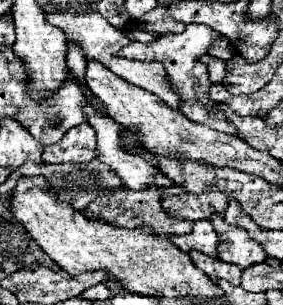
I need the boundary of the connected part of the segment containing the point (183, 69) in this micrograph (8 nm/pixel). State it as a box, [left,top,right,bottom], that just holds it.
[118,23,238,135]

